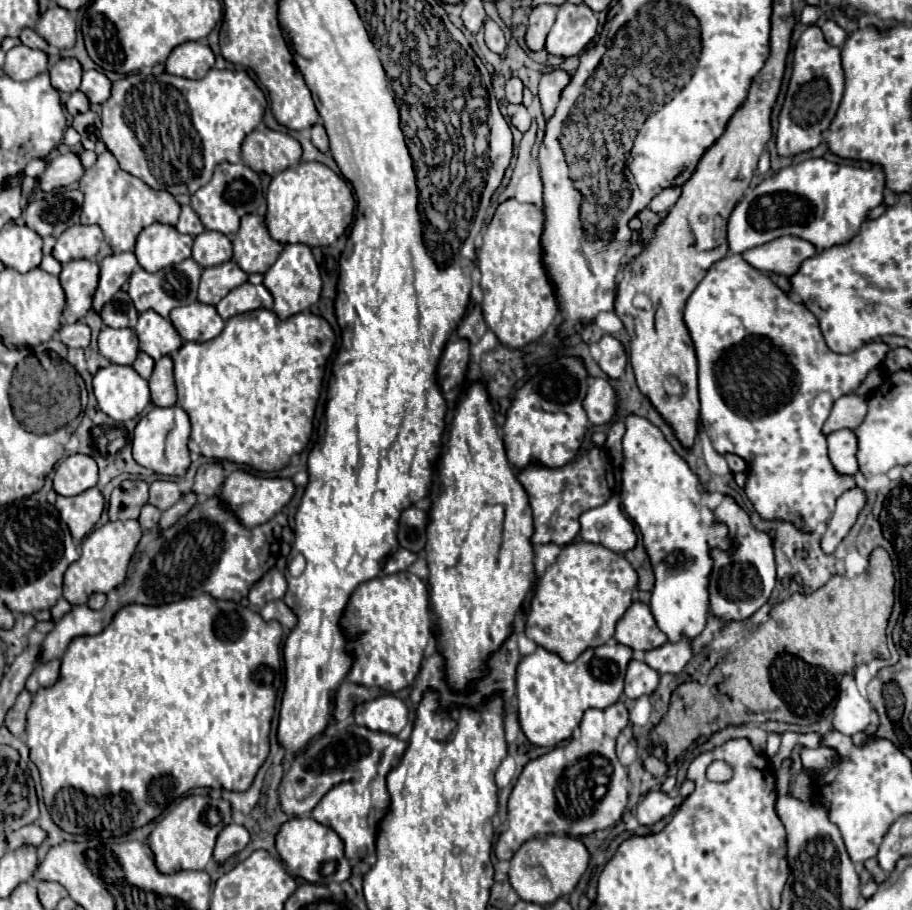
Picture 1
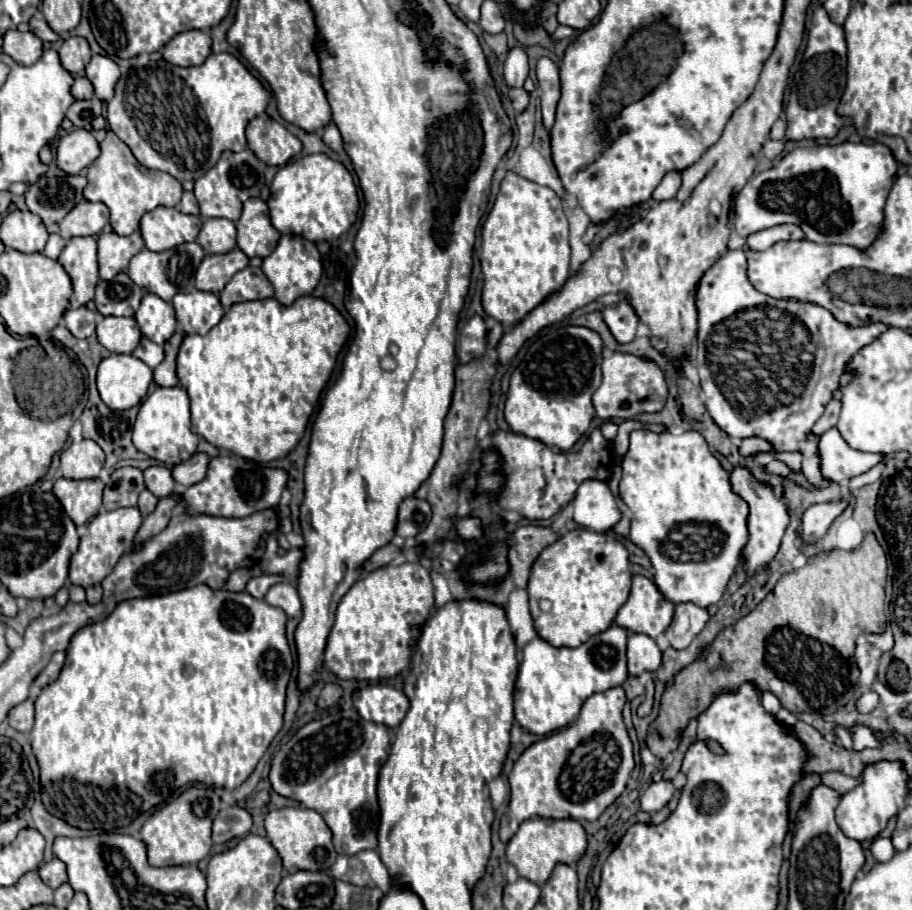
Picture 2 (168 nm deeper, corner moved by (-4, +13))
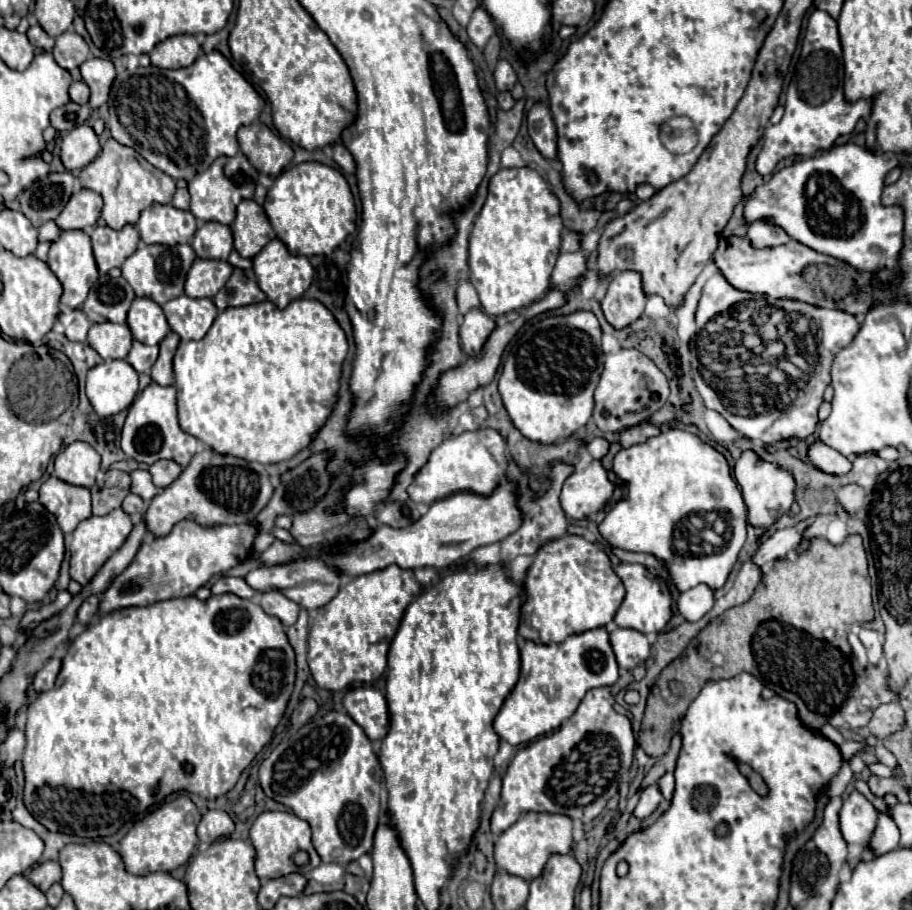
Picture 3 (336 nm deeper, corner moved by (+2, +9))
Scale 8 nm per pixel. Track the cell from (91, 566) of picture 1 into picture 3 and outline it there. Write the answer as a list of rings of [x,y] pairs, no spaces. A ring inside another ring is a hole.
[[[115,509],[109,515],[89,517],[87,521],[83,521],[73,531],[71,545],[69,545],[69,549],[71,549],[71,579],[75,579],[81,585],[89,583],[93,579],[93,575],[97,573],[97,569],[101,569],[101,565],[125,543],[131,529],[133,529],[133,523],[123,509]]]

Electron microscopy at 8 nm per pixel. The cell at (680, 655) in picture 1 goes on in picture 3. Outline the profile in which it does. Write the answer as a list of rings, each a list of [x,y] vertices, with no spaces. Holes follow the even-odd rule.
[[[699,583],[679,595],[677,607],[679,615],[687,621],[699,621],[715,603],[715,593],[709,589],[709,585]]]

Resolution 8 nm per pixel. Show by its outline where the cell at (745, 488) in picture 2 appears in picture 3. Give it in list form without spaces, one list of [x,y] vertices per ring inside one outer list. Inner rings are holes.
[[[743,451],[733,471],[735,471],[737,483],[741,485],[741,493],[749,509],[749,523],[753,527],[771,527],[783,513],[791,509],[793,491],[795,491],[795,479],[791,471],[761,459],[755,451]]]

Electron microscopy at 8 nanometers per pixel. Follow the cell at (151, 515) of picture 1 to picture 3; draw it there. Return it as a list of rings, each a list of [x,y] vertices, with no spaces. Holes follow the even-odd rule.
[[[129,493],[129,495],[123,499],[121,509],[123,509],[127,515],[141,515],[141,513],[145,511],[145,503],[143,503],[141,497],[137,497],[135,493]]]

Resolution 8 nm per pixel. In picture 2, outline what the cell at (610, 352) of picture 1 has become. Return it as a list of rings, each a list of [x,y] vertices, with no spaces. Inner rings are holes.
[[[623,299],[617,309],[611,309],[611,307],[603,309],[603,321],[607,323],[609,331],[613,333],[619,345],[631,343],[635,339],[635,329],[639,319],[635,317],[635,311],[631,309],[631,305],[627,305],[627,299]]]

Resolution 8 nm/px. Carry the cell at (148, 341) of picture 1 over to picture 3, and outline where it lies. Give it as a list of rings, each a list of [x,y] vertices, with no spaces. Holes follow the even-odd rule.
[[[135,297],[131,303],[127,325],[133,337],[145,345],[159,345],[159,341],[169,333],[169,323],[163,309],[153,305],[153,301],[145,301],[145,297]]]

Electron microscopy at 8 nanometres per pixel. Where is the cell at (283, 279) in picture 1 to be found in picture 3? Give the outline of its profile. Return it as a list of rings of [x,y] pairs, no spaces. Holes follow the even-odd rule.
[[[279,239],[269,241],[255,257],[253,257],[253,269],[257,275],[257,283],[261,285],[263,293],[267,295],[269,301],[273,301],[279,309],[287,307],[291,301],[299,299],[305,289],[311,285],[313,281],[313,267],[309,263],[307,257],[303,255],[291,255],[285,245]]]

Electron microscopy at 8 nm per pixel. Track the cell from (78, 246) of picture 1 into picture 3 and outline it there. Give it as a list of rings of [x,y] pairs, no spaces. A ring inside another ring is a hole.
[[[77,189],[55,223],[59,229],[65,231],[93,227],[101,215],[101,207],[103,207],[103,199],[99,193],[91,189]]]

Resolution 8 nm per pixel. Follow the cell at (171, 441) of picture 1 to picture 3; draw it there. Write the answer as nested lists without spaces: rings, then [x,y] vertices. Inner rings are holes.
[[[149,383],[129,407],[123,433],[121,433],[121,449],[127,457],[139,463],[155,463],[159,459],[173,459],[181,467],[185,467],[191,457],[197,453],[197,439],[185,433],[177,421],[177,405],[175,405],[175,387],[163,387],[157,383]]]

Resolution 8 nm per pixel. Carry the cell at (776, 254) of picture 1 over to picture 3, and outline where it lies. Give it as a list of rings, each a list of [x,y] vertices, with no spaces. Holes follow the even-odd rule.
[[[757,219],[749,225],[747,237],[751,239],[753,247],[775,247],[787,243],[791,237],[769,219]]]

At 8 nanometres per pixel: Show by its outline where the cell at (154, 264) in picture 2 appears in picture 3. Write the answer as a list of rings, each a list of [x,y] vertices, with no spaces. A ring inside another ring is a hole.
[[[139,245],[139,249],[121,265],[121,271],[123,271],[123,277],[127,279],[127,283],[133,287],[137,297],[149,297],[155,303],[163,305],[169,299],[183,295],[185,275],[195,257],[197,255],[193,253],[191,245],[175,245],[175,247]]]

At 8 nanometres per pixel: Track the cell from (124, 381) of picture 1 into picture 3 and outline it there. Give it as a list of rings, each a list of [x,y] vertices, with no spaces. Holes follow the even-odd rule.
[[[105,361],[87,373],[87,397],[97,415],[125,411],[139,391],[139,375],[127,361]]]

